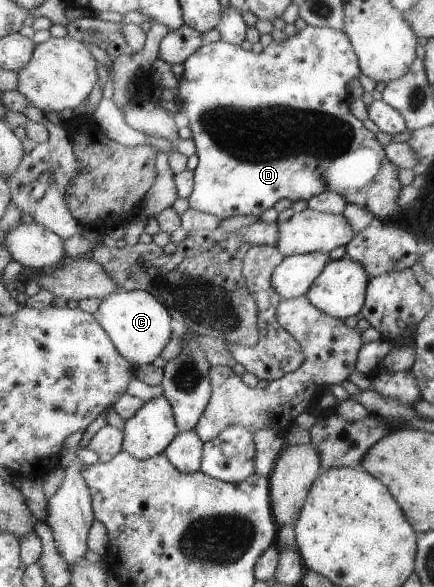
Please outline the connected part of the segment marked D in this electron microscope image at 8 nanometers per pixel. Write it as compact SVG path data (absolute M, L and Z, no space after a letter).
M307 25L305 29L297 32L285 41L272 41L262 53L256 53L253 49L245 51L243 47L231 45L220 40L211 45L204 45L195 51L184 64L184 72L179 80L178 92L181 99L181 113L187 117L188 127L193 133L192 139L197 145L198 166L195 169L195 191L189 197L189 207L195 211L217 215L222 219L234 215L255 215L258 217L281 199L291 200L292 203L306 200L309 202L313 197L326 193L328 190L342 194L349 204L360 206L374 217L389 221L397 211L397 199L403 189L400 180L400 169L387 157L385 147L379 145L375 133L371 133L361 119L357 119L351 113L352 97L349 95L349 81L358 78L362 74L358 54L351 44L347 33L334 28L319 28Z

